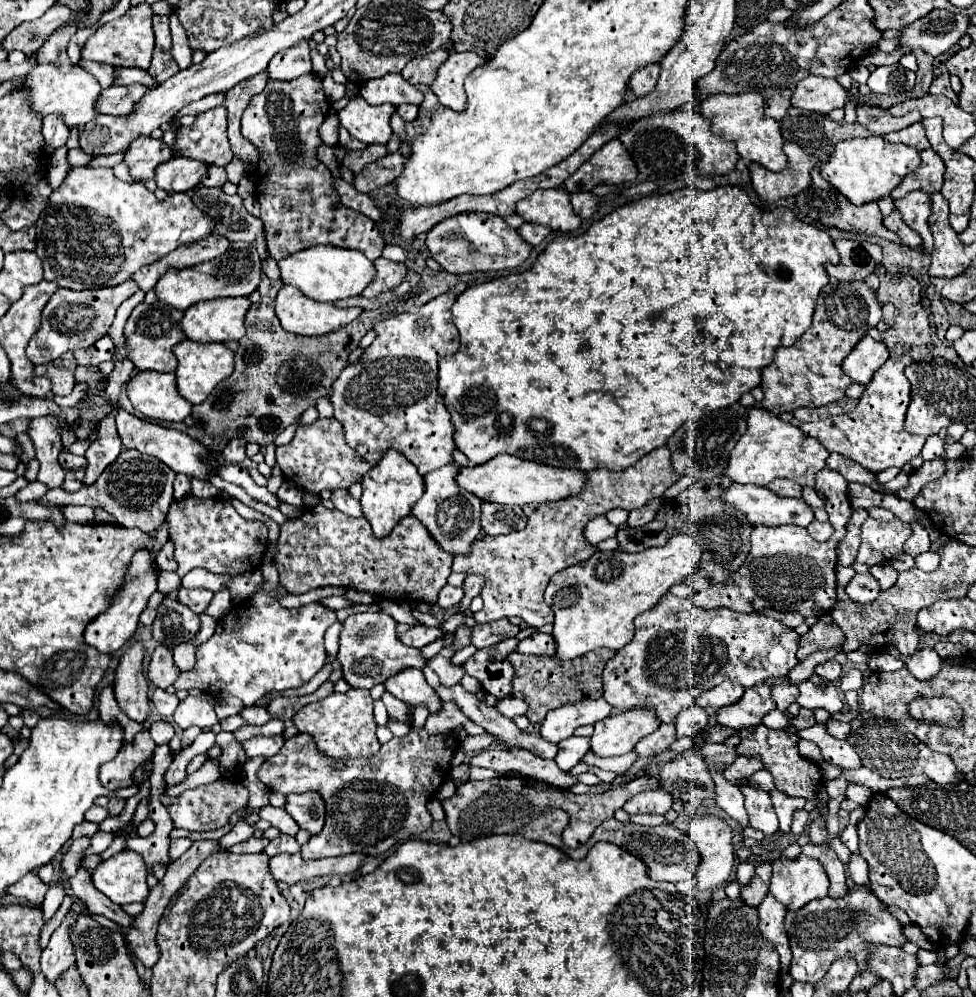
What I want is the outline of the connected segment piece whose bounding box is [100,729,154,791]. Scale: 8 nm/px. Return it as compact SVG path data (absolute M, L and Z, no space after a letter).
M144 729L136 735L134 743L122 747L112 761L108 761L100 767L102 785L110 791L130 787L134 769L138 765L142 765L152 755L152 751L154 751L154 741L152 741L150 733Z

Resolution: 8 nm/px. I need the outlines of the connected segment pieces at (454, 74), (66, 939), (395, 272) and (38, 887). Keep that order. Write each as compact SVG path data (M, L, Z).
M452 51L450 57L440 65L438 77L432 83L432 93L444 107L452 111L466 109L466 93L464 93L464 79L474 71L474 67L482 67L486 63L484 57L476 53L456 53Z
M74 901L72 909L66 913L64 921L58 925L58 929L52 933L50 943L42 951L42 973L46 975L48 981L56 981L62 971L74 965L74 945L70 941L72 927L80 915L88 915L86 903Z
M384 257L376 259L374 261L374 267L376 267L376 279L362 291L362 297L378 297L380 293L384 291L390 291L394 289L396 285L400 285L406 277L406 265L404 263L394 263L394 261L388 261Z
M28 873L18 881L18 899L26 899L28 905L32 907L42 907L42 899L48 891L48 885L40 881L36 873Z

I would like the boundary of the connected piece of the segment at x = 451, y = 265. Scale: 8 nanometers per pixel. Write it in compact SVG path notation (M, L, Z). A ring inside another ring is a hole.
M460 213L436 223L428 231L426 247L432 259L448 273L516 269L530 255L530 245L518 235L518 231L508 227L502 217L490 213Z

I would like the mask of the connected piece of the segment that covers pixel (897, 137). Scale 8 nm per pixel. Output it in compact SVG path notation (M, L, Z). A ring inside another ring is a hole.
M914 123L914 125L910 125L910 127L906 127L906 129L896 131L896 133L888 133L888 135L884 135L884 139L890 141L890 143L910 145L910 147L914 147L914 149L918 149L918 151L930 147L930 143L928 143L928 139L926 139L926 135L924 135L924 125L922 125L922 123Z

